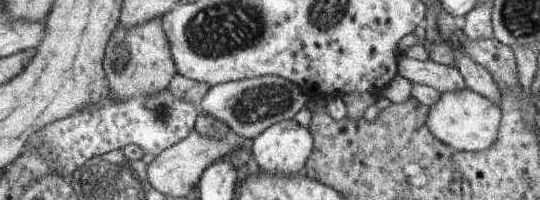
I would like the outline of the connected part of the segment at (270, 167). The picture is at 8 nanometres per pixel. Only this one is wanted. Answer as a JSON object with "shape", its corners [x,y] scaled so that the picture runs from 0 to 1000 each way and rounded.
{"shape":[[[543,590],[496,630],[487,665],[463,705],[461,730],[476,825],[481,835],[480,845],[513,880],[519,870],[524,880],[535,880],[537,870],[550,880],[563,865],[565,820],[570,815],[583,735],[583,690],[576,655],[557,635]]]}

